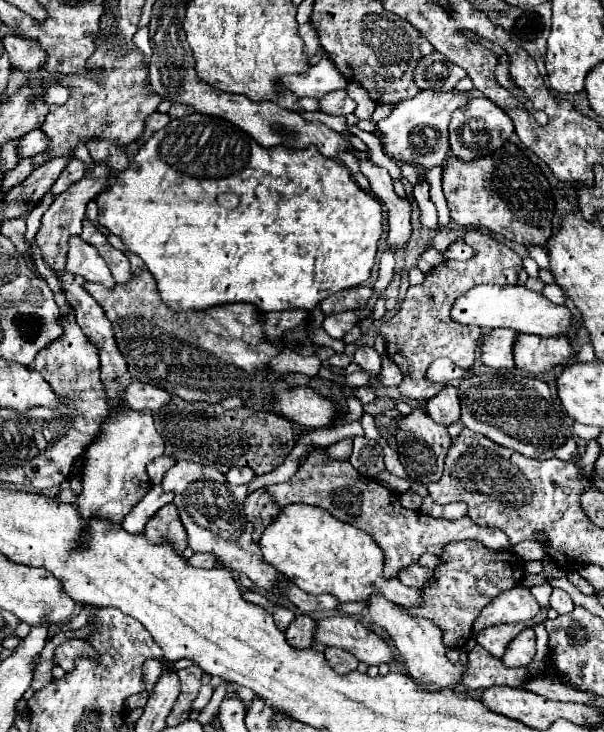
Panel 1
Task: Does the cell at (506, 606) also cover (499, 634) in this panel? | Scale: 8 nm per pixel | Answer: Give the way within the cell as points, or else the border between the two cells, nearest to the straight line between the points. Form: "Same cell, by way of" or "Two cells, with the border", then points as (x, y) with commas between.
Two cells, with the border (474, 634), (478, 634), (482, 629), (487, 629), (494, 625), (527, 623), (534, 620), (541, 610)

